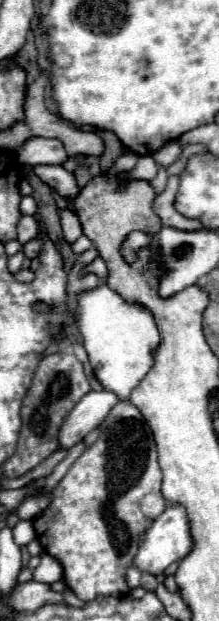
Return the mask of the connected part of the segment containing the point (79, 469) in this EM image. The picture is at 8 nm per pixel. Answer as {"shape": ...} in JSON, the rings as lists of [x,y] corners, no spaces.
{"shape":[[[118,401],[100,427],[100,437],[90,445],[68,469],[64,479],[54,487],[54,501],[34,519],[36,537],[46,553],[52,553],[64,567],[64,581],[86,603],[96,597],[122,597],[128,595],[126,569],[132,565],[138,553],[142,535],[150,529],[150,523],[166,509],[166,501],[160,493],[162,471],[156,459],[156,443],[152,431],[130,401]]]}

